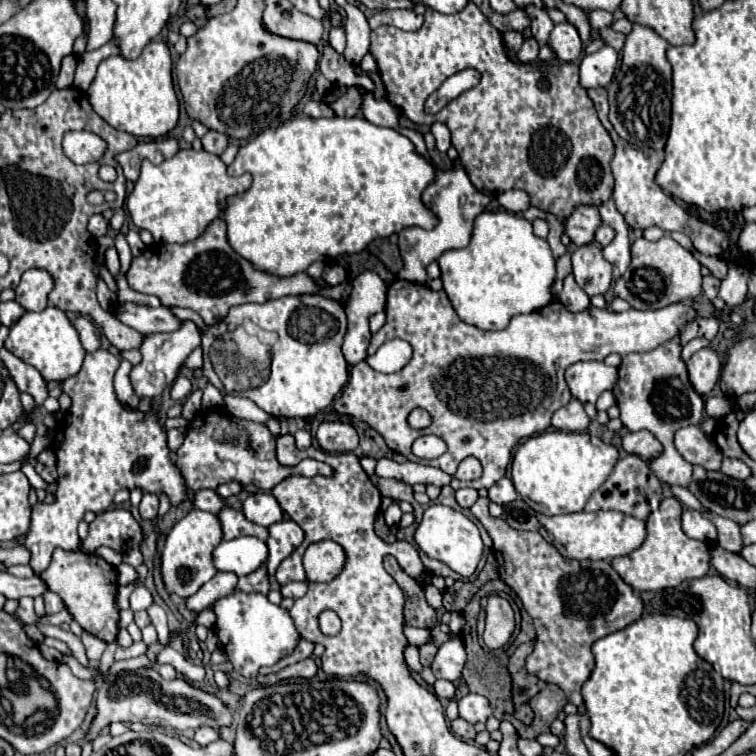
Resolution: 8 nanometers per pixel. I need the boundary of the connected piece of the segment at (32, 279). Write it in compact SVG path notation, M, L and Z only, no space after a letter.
M32 268L22 274L22 280L16 288L16 302L30 310L42 312L48 304L48 294L54 290L54 278L48 270Z

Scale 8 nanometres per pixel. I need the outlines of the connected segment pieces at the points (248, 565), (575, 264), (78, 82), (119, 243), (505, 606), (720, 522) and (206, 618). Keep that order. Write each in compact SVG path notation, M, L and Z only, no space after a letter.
M240 536L234 540L222 540L212 556L214 566L220 572L234 572L236 576L248 576L268 560L268 546L266 542L254 536Z
M586 244L572 252L572 274L588 296L606 294L612 284L612 264L604 260L602 248L596 244Z
M108 42L104 44L102 48L96 48L96 50L90 50L90 52L84 52L78 60L78 68L76 68L76 76L74 76L74 88L78 90L86 90L94 78L96 78L96 68L102 60L114 56L118 50L116 50L116 44L114 42Z
M118 232L116 236L116 250L120 254L120 264L122 264L122 274L126 274L128 270L128 262L132 260L132 252L130 252L130 246L126 242L126 236L122 232Z
M490 595L486 606L483 641L488 648L502 648L516 628L510 603L498 595Z
M702 512L704 518L712 520L716 530L718 530L718 544L726 550L742 550L742 534L740 534L740 524L728 520L728 518L720 518L718 514L712 512Z
M210 606L210 608L204 608L204 610L202 610L202 612L198 612L198 614L196 614L196 618L194 618L194 626L214 628L214 624L216 624L216 614L214 614L212 606Z

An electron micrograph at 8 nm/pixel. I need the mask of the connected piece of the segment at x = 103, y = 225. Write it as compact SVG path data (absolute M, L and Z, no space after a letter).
M94 214L92 218L90 218L90 222L88 222L88 230L90 230L90 234L92 236L104 236L106 234L106 230L108 230L108 222L104 220L104 216L102 214Z

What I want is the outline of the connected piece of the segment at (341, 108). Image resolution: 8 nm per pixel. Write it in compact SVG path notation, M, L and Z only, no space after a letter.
M350 86L342 96L338 96L332 104L328 104L336 116L356 116L360 112L360 90Z

